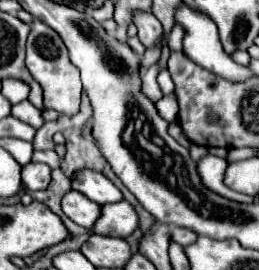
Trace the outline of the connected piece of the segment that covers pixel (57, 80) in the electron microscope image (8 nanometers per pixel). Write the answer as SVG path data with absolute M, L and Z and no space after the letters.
M34 18L32 20L32 30L28 36L26 44L26 68L34 76L34 80L42 86L44 90L44 106L54 108L60 114L74 116L80 108L80 92L82 92L82 82L80 82L80 70L70 62L68 48L64 46L62 38L52 30L48 24L42 20Z

